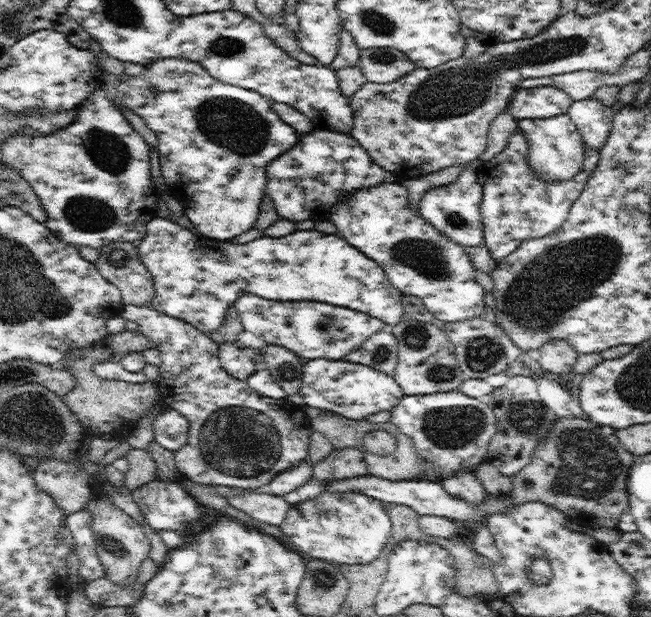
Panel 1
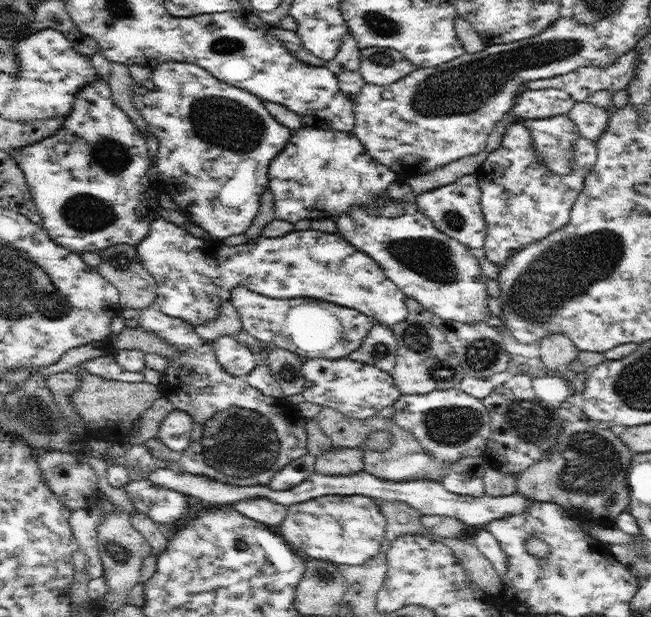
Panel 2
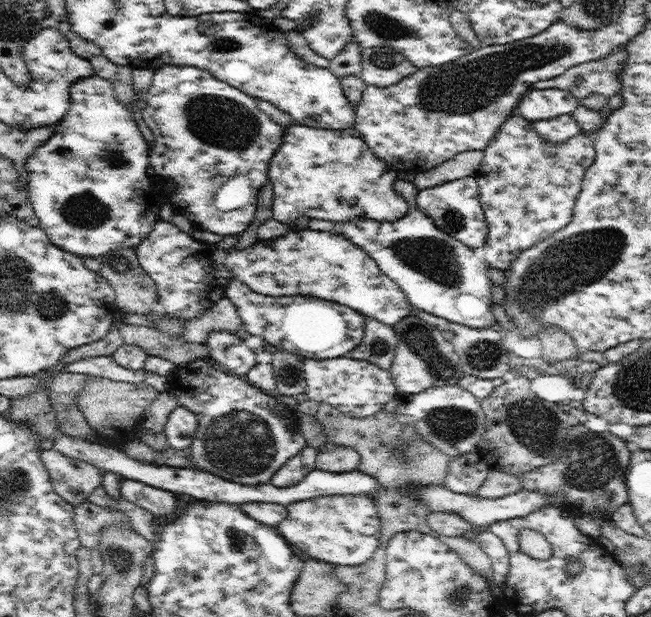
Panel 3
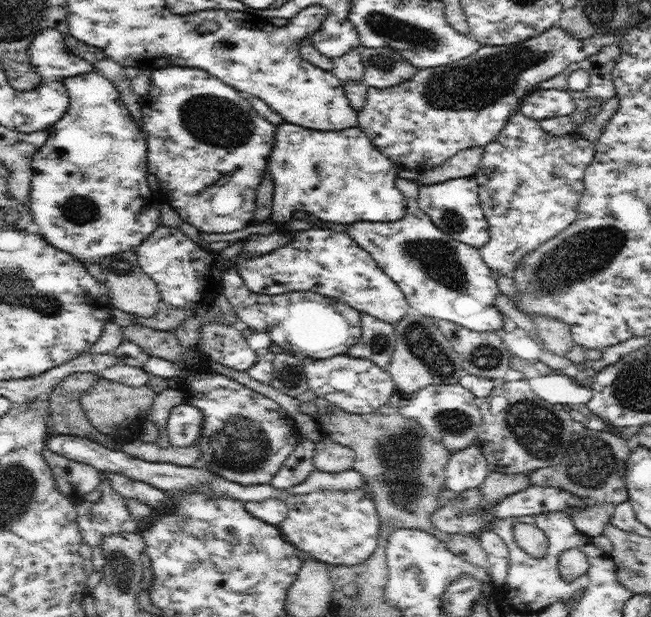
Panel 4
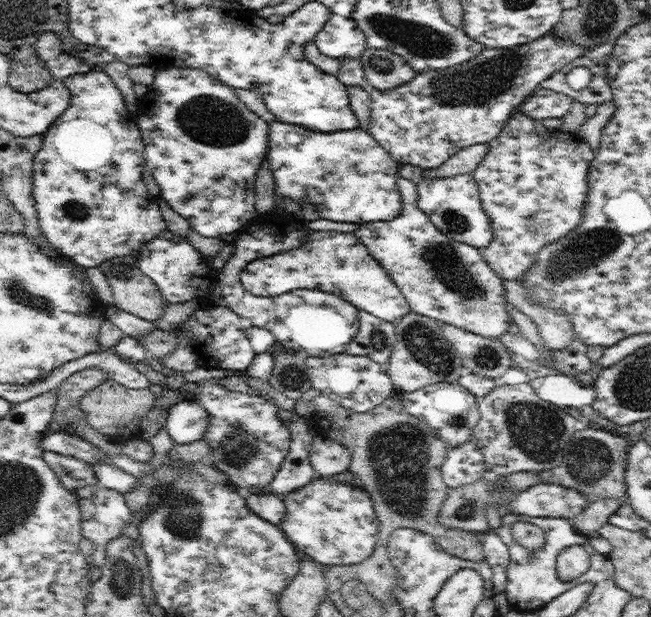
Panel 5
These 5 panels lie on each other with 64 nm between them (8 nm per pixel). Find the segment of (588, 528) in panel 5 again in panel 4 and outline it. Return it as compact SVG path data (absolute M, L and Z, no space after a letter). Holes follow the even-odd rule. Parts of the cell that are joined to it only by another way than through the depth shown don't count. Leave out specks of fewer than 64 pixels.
M604 502L594 506L584 507L575 515L572 515L574 526L585 535L593 538L603 534L606 524L611 522L615 514L616 505Z

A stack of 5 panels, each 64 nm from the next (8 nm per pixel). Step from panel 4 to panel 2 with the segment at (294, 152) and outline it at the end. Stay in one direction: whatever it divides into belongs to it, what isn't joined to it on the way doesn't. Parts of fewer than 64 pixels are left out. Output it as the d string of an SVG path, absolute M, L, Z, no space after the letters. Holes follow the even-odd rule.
M303 128L292 132L290 146L270 162L268 187L273 194L276 219L291 223L304 218L336 219L354 205L364 205L385 217L403 213L401 202L387 196L388 186L399 179L397 174L376 162L353 132Z

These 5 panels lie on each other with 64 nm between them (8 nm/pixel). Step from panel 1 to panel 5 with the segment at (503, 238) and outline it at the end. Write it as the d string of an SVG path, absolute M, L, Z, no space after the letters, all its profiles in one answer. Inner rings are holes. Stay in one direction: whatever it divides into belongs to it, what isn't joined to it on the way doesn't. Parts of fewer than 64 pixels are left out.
M520 110L510 115L501 133L489 142L489 147L473 177L479 186L479 197L493 228L492 242L482 249L490 268L502 279L523 282L523 278L538 252L548 244L558 242L579 225L588 192L587 172L595 152L574 133L546 128Z

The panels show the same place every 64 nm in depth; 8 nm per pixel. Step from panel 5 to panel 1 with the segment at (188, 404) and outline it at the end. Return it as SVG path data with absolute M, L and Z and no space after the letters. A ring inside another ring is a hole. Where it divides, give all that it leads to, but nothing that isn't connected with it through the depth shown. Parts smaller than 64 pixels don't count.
M166 409L154 419L152 432L158 445L176 452L188 442L189 422L177 410Z

